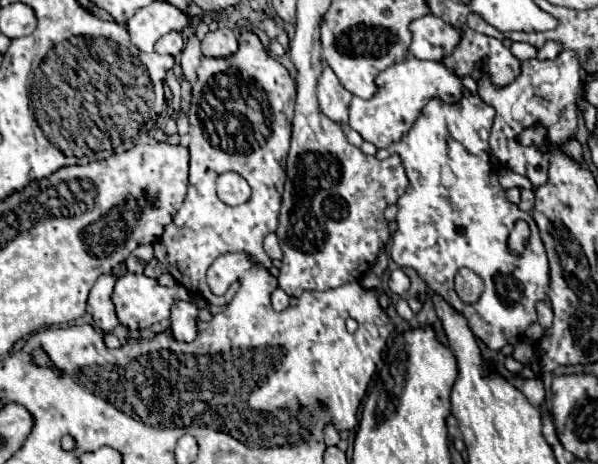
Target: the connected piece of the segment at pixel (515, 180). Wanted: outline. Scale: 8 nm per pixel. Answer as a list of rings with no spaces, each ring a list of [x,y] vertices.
[[[503,169],[503,171],[499,171],[497,175],[499,175],[499,183],[501,183],[503,189],[507,189],[507,187],[525,187],[525,189],[533,189],[533,185],[529,183],[527,177],[521,177],[521,175],[517,175],[517,173],[509,171],[509,169]]]

